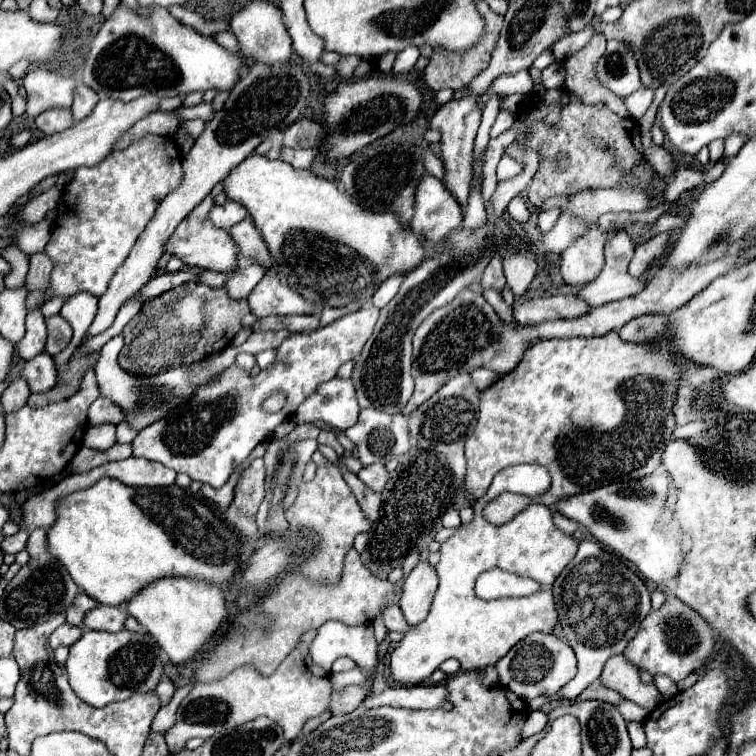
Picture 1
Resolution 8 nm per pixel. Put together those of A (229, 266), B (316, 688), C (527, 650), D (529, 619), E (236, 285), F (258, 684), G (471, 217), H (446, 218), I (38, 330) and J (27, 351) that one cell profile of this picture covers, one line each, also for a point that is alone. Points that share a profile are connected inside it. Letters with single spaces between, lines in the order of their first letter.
A
B F
C
D
E
G
H
I J

